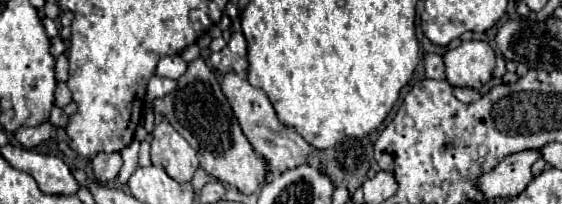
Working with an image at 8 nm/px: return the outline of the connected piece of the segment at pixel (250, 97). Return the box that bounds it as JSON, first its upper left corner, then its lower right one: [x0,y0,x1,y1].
[222,71,310,173]

